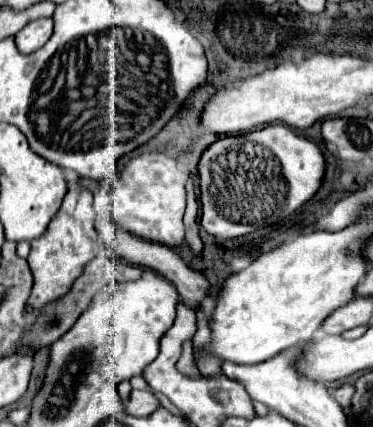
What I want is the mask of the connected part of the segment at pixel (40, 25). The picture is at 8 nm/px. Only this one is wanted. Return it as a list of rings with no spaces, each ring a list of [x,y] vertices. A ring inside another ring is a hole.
[[[42,17],[42,19],[30,21],[16,35],[16,45],[18,45],[20,53],[34,53],[42,45],[46,45],[46,41],[52,37],[52,31],[54,31],[52,17]]]

